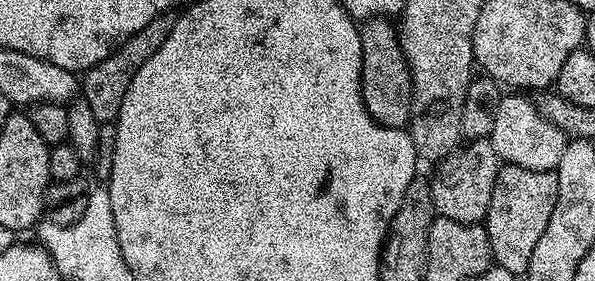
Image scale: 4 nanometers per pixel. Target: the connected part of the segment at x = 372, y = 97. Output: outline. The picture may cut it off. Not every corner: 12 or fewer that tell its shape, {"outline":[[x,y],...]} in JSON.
{"outline":[[396,26],[359,35],[361,91],[378,125],[411,120],[411,69]]}

